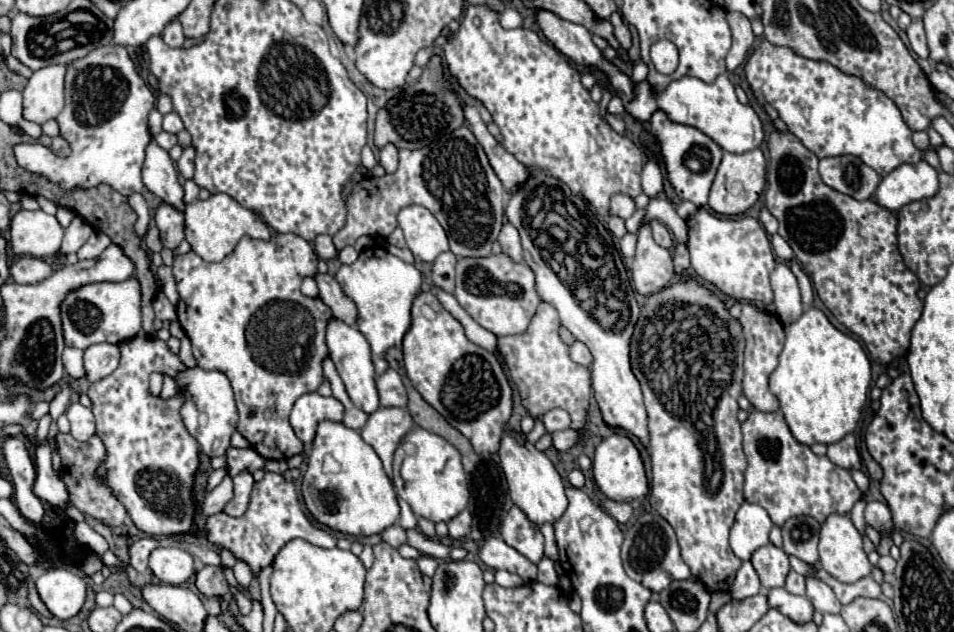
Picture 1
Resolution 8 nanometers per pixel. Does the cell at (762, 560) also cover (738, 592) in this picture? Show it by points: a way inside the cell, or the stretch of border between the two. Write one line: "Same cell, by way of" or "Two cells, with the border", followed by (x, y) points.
Two cells, with the border (750, 560), (752, 562), (752, 565), (754, 566), (754, 569), (756, 570), (756, 573), (758, 574), (758, 577), (760, 578), (762, 591)

